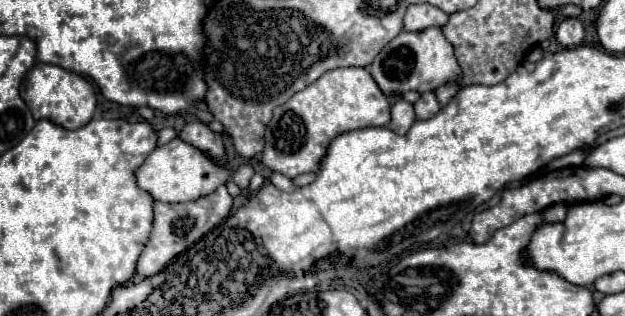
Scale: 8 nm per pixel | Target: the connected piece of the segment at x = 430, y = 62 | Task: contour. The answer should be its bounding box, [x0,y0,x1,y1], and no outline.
[370,27,462,97]

